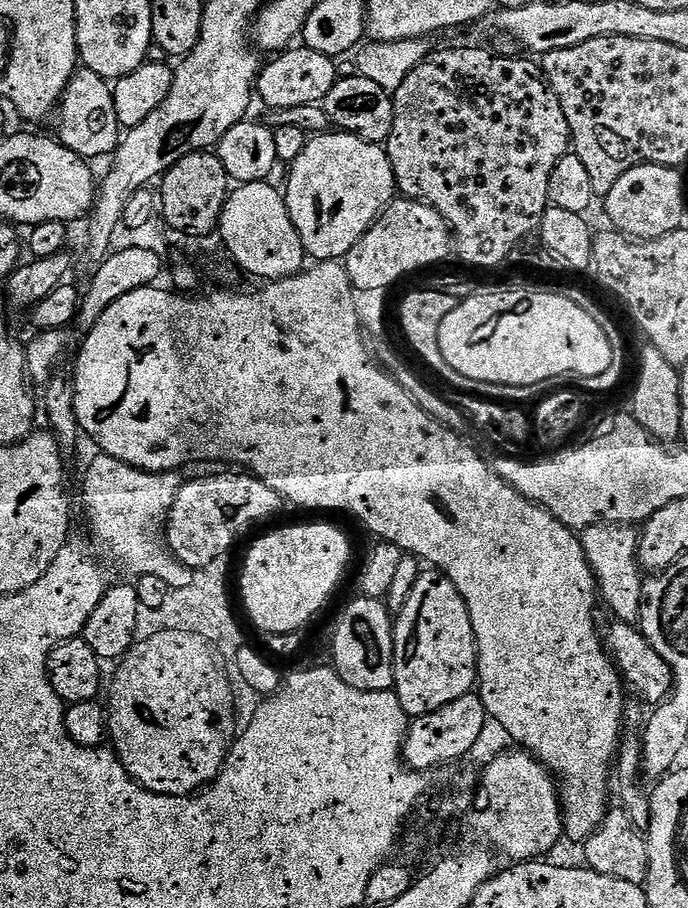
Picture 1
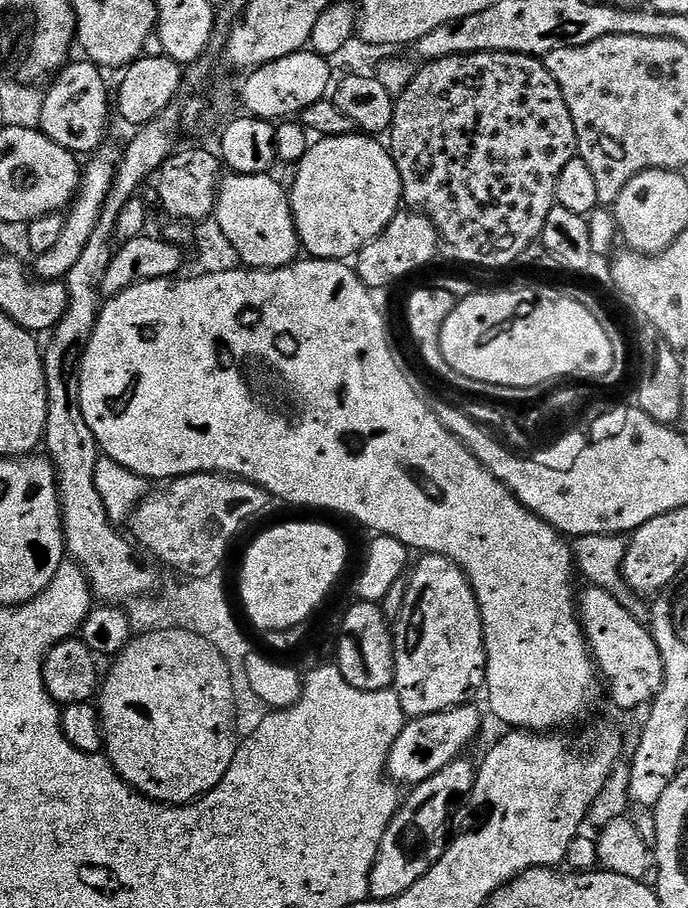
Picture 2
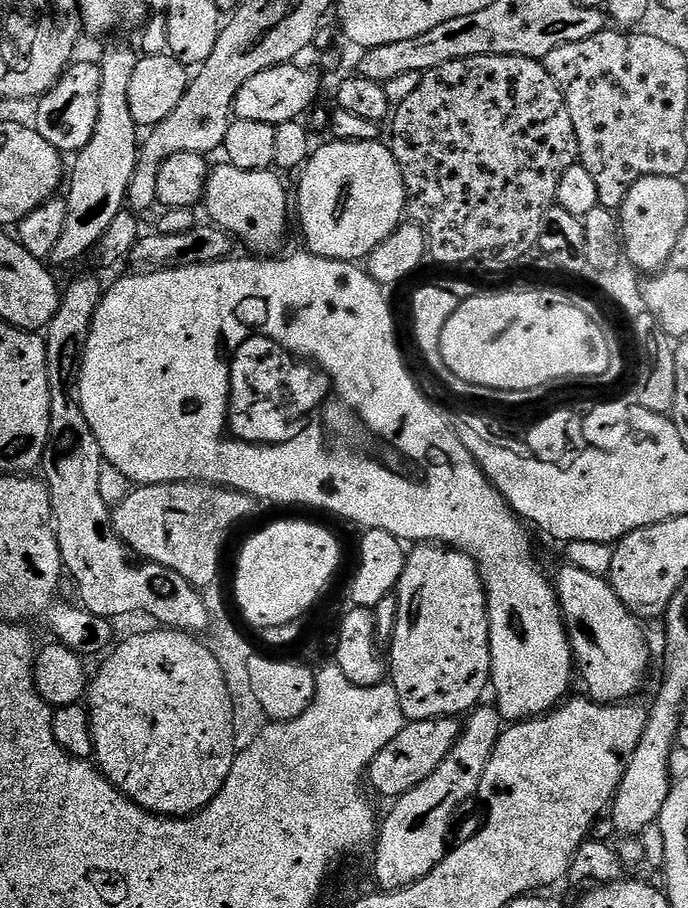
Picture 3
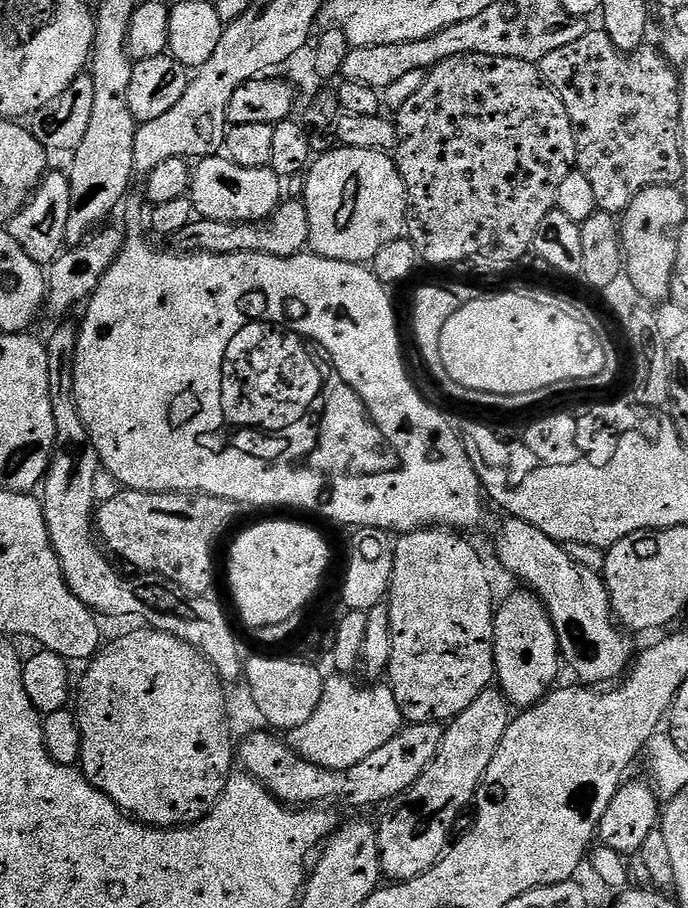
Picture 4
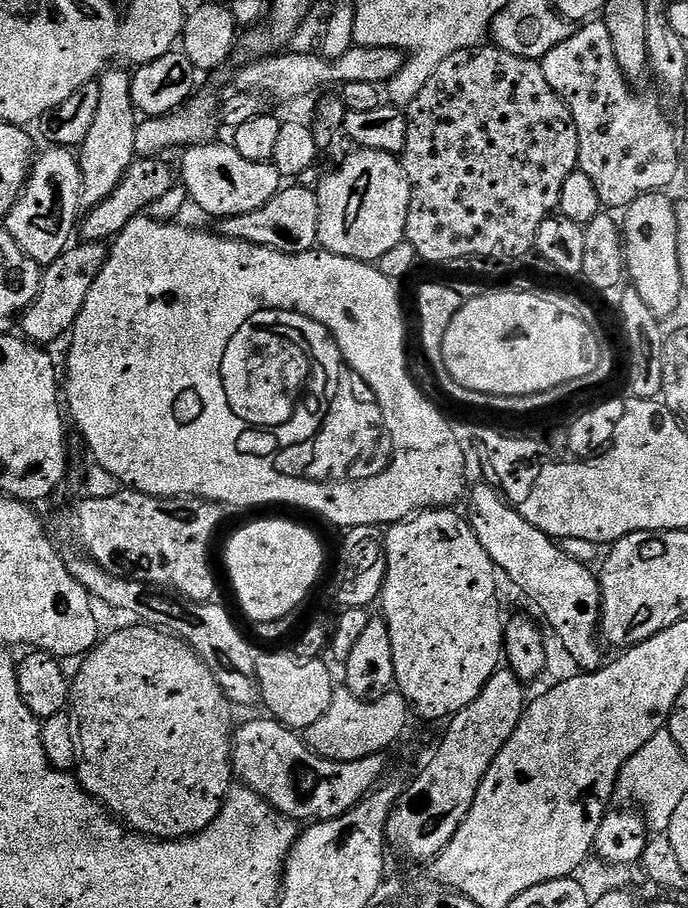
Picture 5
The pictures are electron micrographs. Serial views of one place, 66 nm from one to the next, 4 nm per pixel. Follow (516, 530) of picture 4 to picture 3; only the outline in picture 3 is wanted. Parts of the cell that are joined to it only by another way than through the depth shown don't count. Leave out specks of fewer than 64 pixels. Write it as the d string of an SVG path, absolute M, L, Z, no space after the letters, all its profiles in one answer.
M569 564L562 566L554 576L554 587L568 632L573 663L579 677L582 676L587 695L600 704L633 699L650 664L650 646L641 623L625 607L605 577L589 574Z

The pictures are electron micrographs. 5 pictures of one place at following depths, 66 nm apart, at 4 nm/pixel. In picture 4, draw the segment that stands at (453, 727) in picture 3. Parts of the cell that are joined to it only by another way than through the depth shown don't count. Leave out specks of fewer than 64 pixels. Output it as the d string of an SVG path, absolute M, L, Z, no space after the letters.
M408 724L400 729L386 746L378 746L374 754L369 754L358 762L358 766L350 766L346 771L330 770L310 762L306 757L301 756L287 739L279 740L277 733L272 730L263 730L264 732L252 732L244 741L238 744L238 760L244 763L243 771L249 776L253 776L261 784L267 786L279 799L283 800L289 806L316 806L319 800L341 800L344 804L349 804L352 808L368 808L371 804L383 805L392 800L395 796L400 796L434 762L438 750L442 746L445 729L440 724Z

